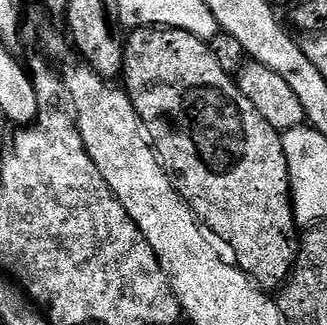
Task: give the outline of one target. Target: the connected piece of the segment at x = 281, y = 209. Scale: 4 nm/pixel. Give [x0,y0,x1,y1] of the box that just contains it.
[122,26,298,290]

